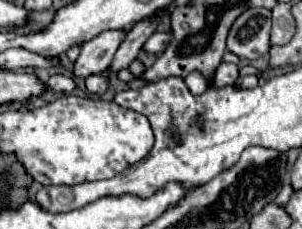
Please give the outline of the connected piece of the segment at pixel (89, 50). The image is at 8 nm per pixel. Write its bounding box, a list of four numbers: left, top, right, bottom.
[74,30,126,78]

